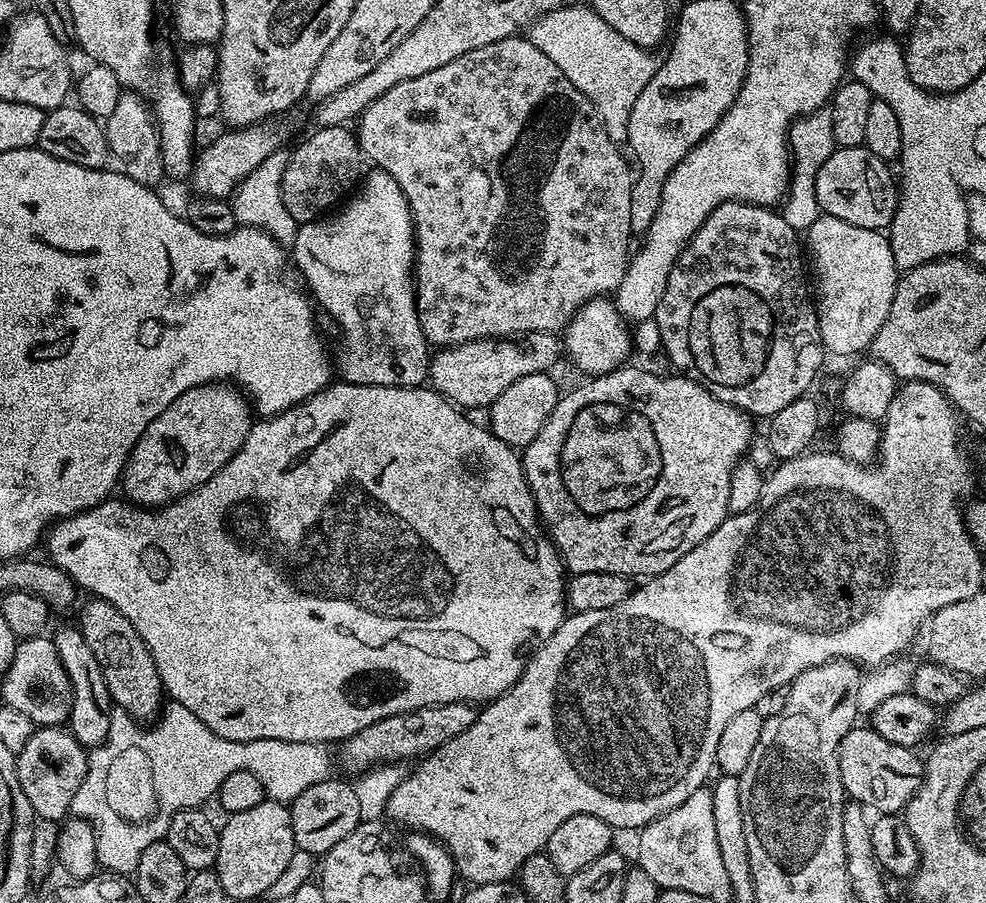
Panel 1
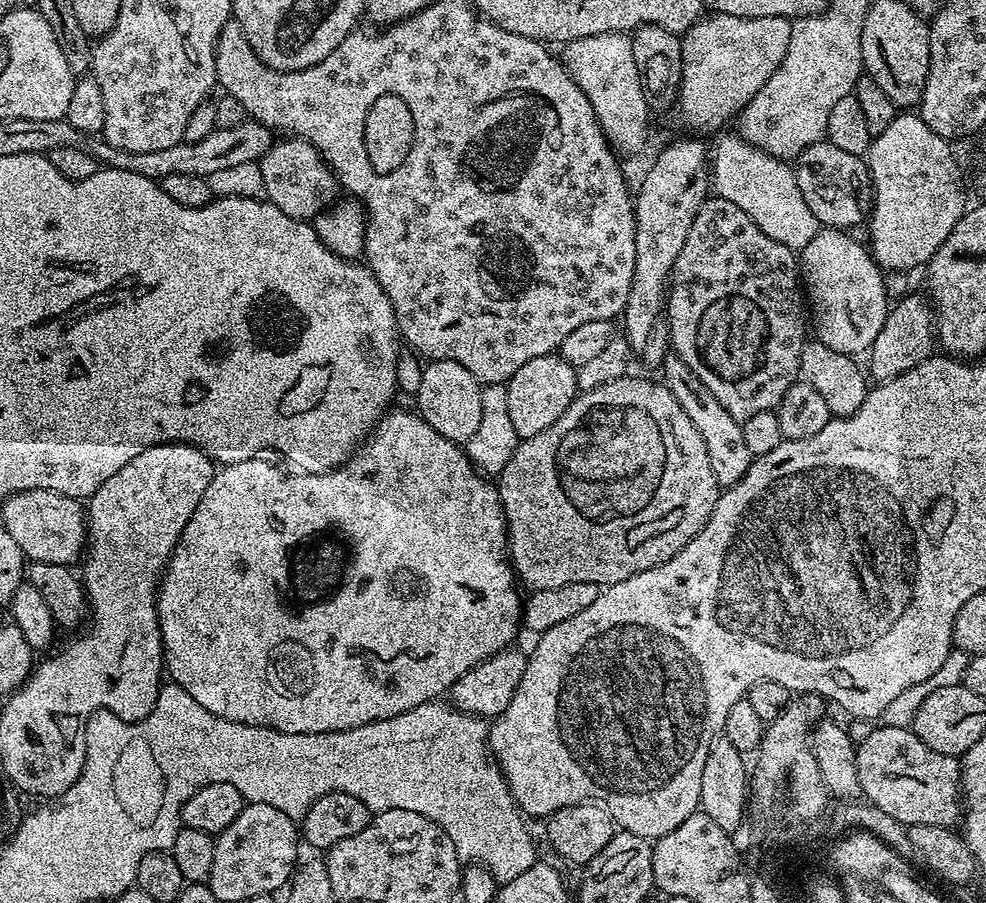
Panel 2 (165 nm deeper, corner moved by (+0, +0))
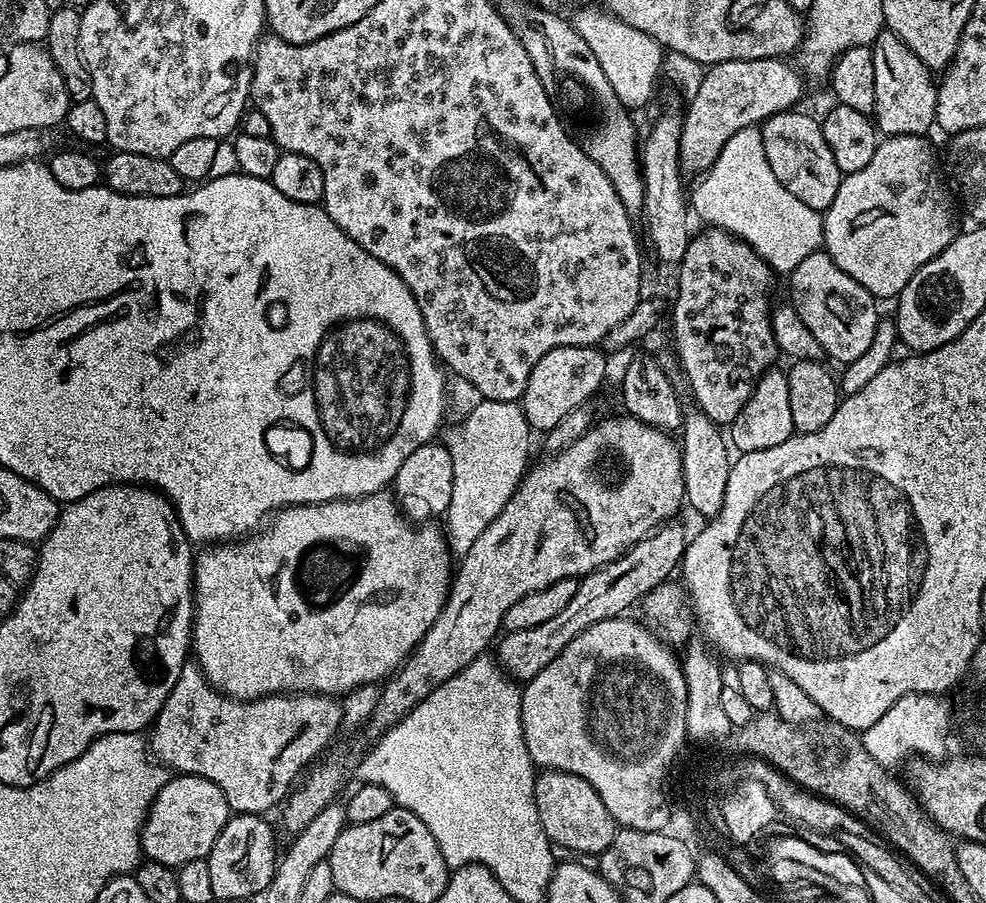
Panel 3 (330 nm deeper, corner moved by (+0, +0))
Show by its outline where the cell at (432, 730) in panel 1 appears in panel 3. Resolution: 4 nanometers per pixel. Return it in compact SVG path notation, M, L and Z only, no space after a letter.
M676 522L661 524L656 531L646 538L639 540L630 551L622 553L614 562L594 570L588 576L579 577L580 589L578 594L566 607L554 614L550 622L542 622L542 626L534 626L530 630L509 632L499 641L500 656L498 663L513 680L527 682L533 680L582 630L594 626L594 622L609 620L615 616L625 615L631 604L639 605L644 595L650 590L665 583L672 571L681 567L686 547L686 535Z

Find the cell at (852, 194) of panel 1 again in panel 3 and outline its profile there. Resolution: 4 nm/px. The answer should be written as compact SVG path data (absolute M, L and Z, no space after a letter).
M800 111L779 112L764 121L760 133L766 150L766 162L770 162L774 178L778 178L778 182L782 182L794 198L823 213L830 202L834 202L834 194L838 194L842 173L838 162L834 162L834 154L830 154L830 146L826 146L821 121Z

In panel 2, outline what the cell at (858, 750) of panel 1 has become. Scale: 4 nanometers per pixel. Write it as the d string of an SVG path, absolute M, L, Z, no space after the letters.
M876 726L872 733L855 745L858 782L861 783L863 799L902 825L943 824L952 826L962 816L962 789L960 787L960 760L955 756L943 756L938 750L930 750L922 738L918 738L911 727Z

